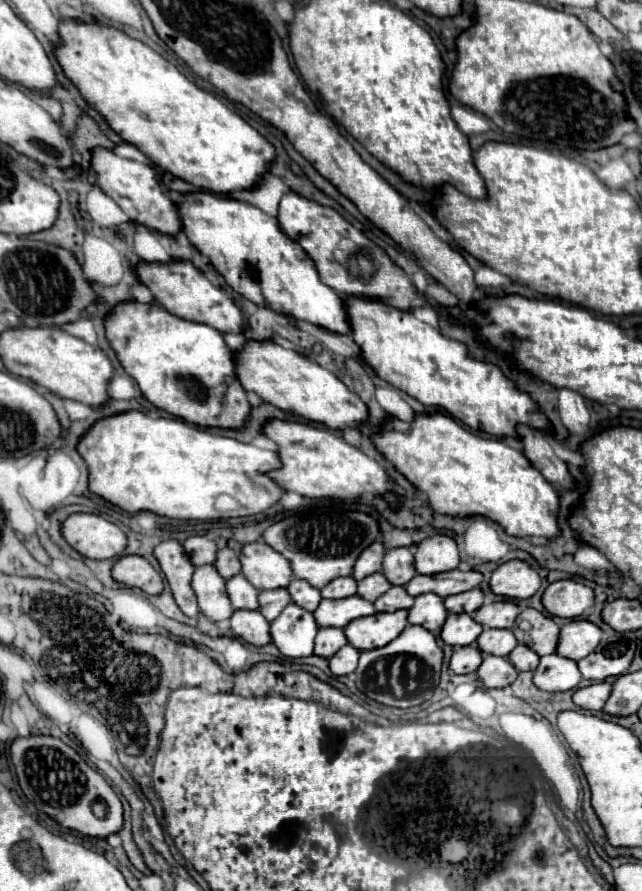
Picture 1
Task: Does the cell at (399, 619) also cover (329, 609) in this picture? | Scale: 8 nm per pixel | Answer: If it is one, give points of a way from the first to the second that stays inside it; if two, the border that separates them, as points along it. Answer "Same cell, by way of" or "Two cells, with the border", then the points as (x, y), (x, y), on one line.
Two cells, with the border (344, 629), (352, 620), (371, 616), (372, 614), (377, 614), (377, 612)

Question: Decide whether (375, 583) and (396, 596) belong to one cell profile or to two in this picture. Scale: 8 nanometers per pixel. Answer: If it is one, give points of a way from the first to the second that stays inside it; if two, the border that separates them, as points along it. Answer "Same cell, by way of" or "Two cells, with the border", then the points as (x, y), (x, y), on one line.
Two cells, with the border (374, 603), (378, 598), (380, 598), (380, 596), (382, 596), (382, 594), (384, 594), (384, 592), (387, 592), (393, 585)

